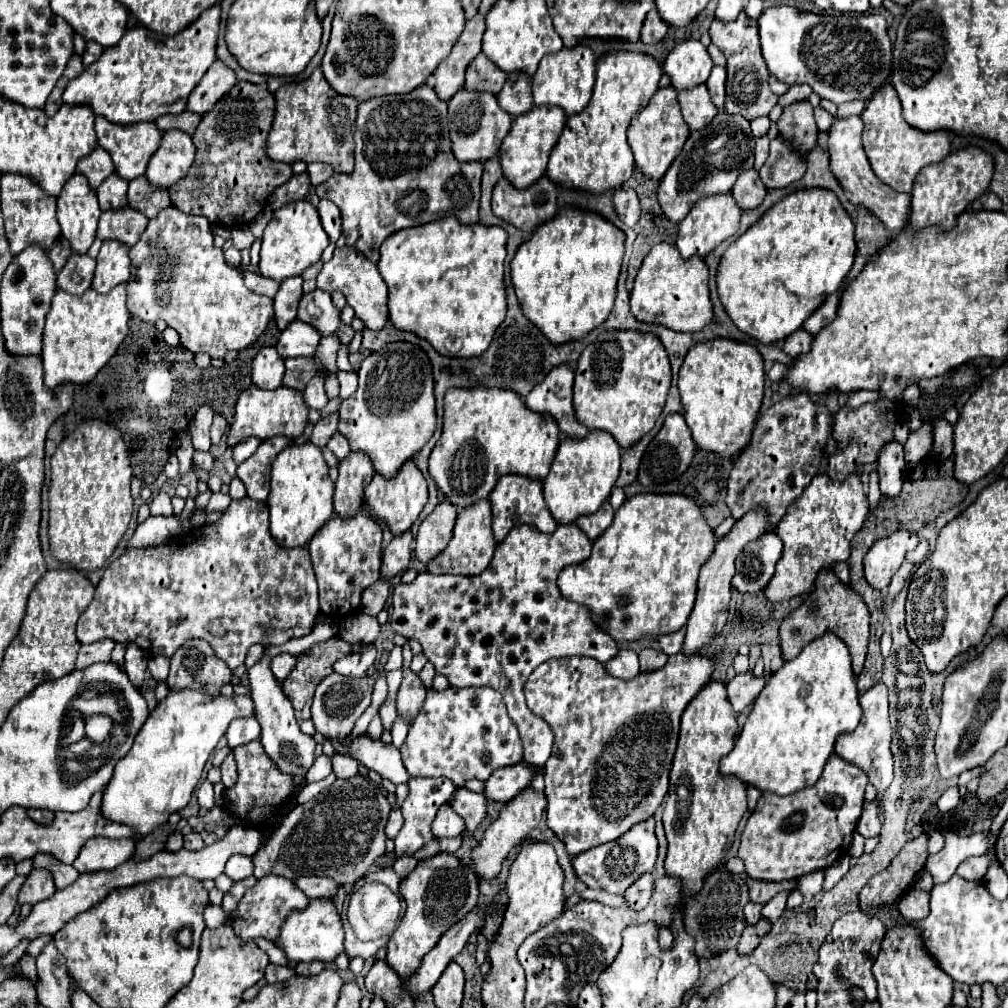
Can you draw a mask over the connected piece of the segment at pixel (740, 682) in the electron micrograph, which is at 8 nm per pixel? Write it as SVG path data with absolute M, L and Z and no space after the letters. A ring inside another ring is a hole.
M752 672L736 674L732 680L728 680L728 698L734 712L742 712L746 706L750 706L762 692L764 684L766 680L754 676Z

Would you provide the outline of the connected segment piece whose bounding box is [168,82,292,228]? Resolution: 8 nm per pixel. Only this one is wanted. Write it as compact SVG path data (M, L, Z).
M238 82L228 94L224 94L210 112L202 118L198 124L192 140L196 146L196 160L190 166L188 174L178 180L174 186L170 186L170 198L172 204L178 206L178 210L186 214L198 214L206 216L212 224L220 226L246 226L250 224L266 206L268 196L282 184L286 184L292 178L292 166L286 162L274 162L266 154L266 140L268 132L274 122L274 96L258 84L252 82Z

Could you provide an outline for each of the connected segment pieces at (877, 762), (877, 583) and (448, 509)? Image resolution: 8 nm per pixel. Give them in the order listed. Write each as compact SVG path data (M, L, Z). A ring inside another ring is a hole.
M878 682L876 686L872 686L870 690L866 690L860 696L860 706L862 706L862 720L860 720L858 728L852 732L840 734L836 738L834 752L842 754L842 758L850 760L852 764L858 764L868 774L874 788L878 790L878 798L882 798L884 790L892 782L892 764L894 764L894 756L890 752L892 726L890 726L890 718L888 718L888 688L882 682Z
M898 530L886 538L874 542L864 558L864 576L868 584L876 590L886 590L892 576L904 562L904 554L914 550L918 536L908 530Z
M444 500L420 524L420 530L416 534L416 546L414 546L414 556L420 562L426 564L430 558L438 556L446 548L446 542L450 540L450 534L452 534L456 514L458 514L458 508L452 502Z

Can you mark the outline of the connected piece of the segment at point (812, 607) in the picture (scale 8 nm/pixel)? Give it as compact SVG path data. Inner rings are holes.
M824 568L816 576L814 592L804 600L804 604L800 608L796 608L794 612L790 612L782 620L782 624L780 624L780 648L782 648L784 660L792 660L794 656L798 656L800 650L808 642L822 636L826 630L832 630L834 634L838 634L844 640L844 644L848 646L848 650L852 654L852 670L854 670L854 674L860 674L862 666L864 666L866 650L868 650L870 612L868 612L868 606L862 600L862 596L856 594L848 584L840 582L840 578L830 568Z

